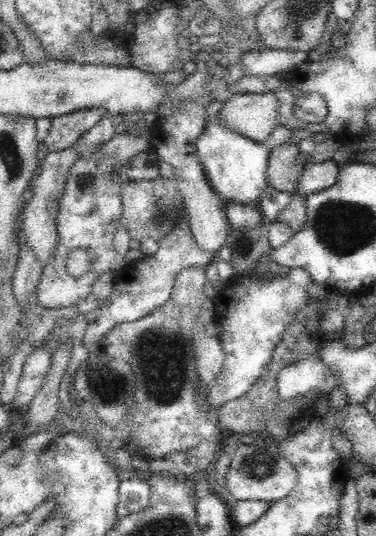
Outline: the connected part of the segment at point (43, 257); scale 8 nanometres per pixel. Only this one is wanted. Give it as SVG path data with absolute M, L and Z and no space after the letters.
M68 148L57 152L46 154L42 166L40 166L40 174L34 182L32 199L28 203L21 205L24 217L20 233L26 235L27 246L35 253L37 260L46 266L52 258L56 250L58 242L56 219L59 211L59 201L65 190L65 183L69 176L69 170L81 158L77 153L76 148Z

